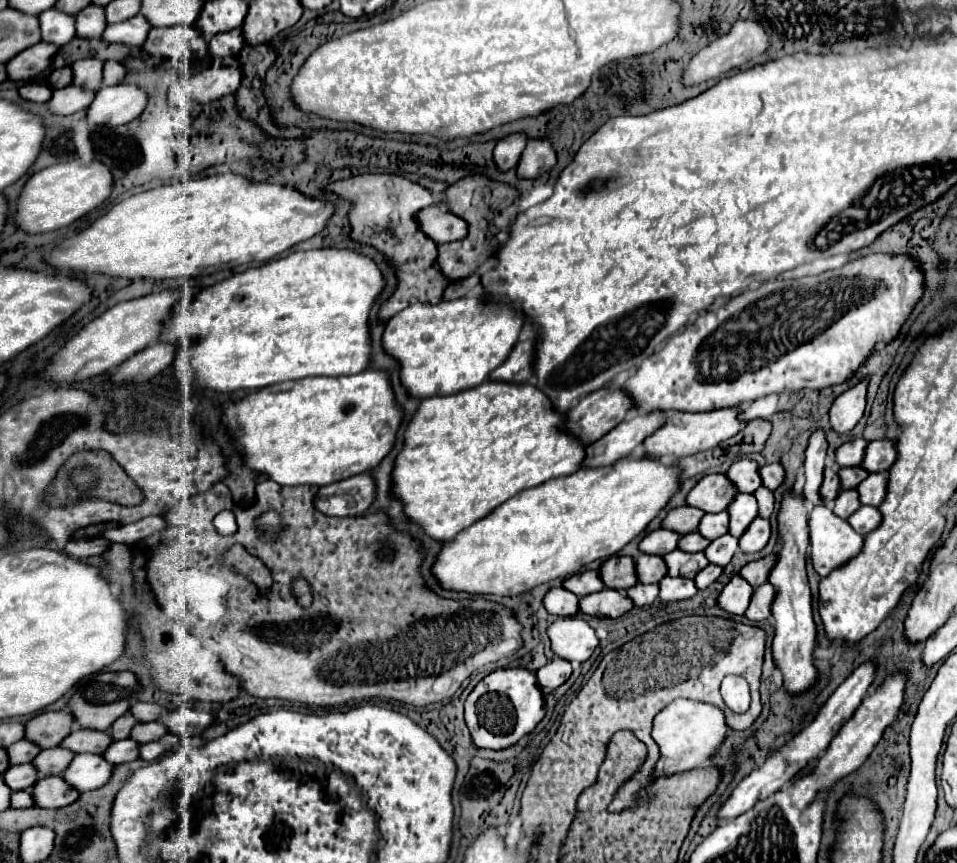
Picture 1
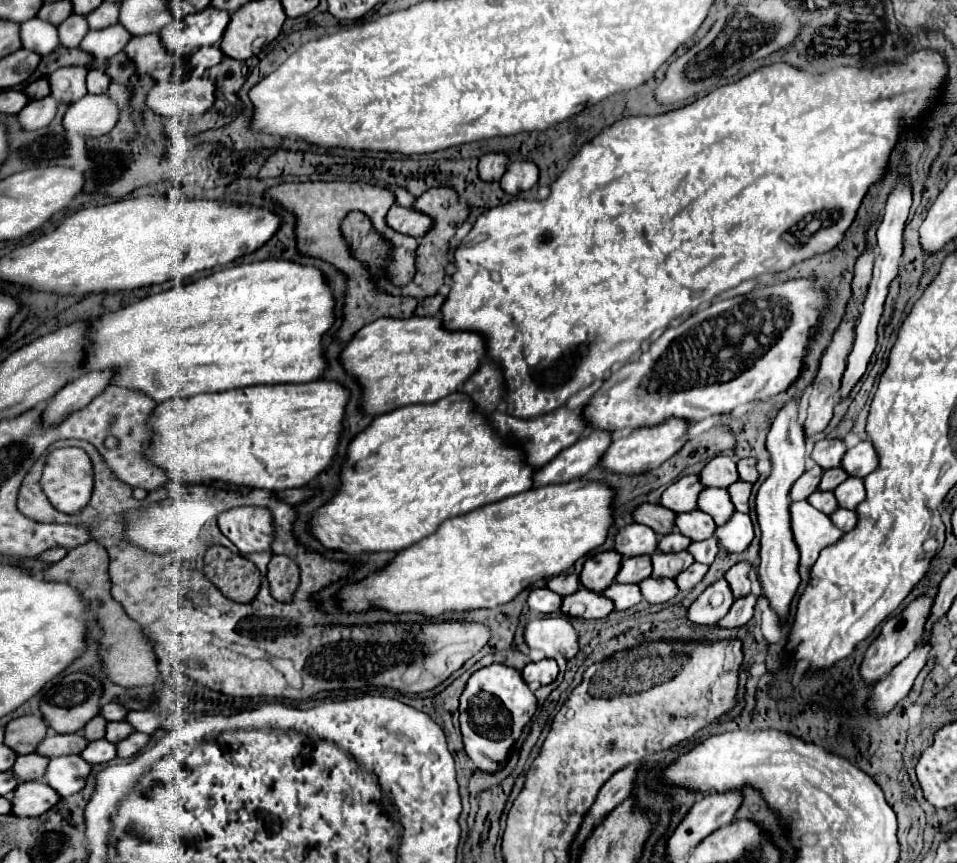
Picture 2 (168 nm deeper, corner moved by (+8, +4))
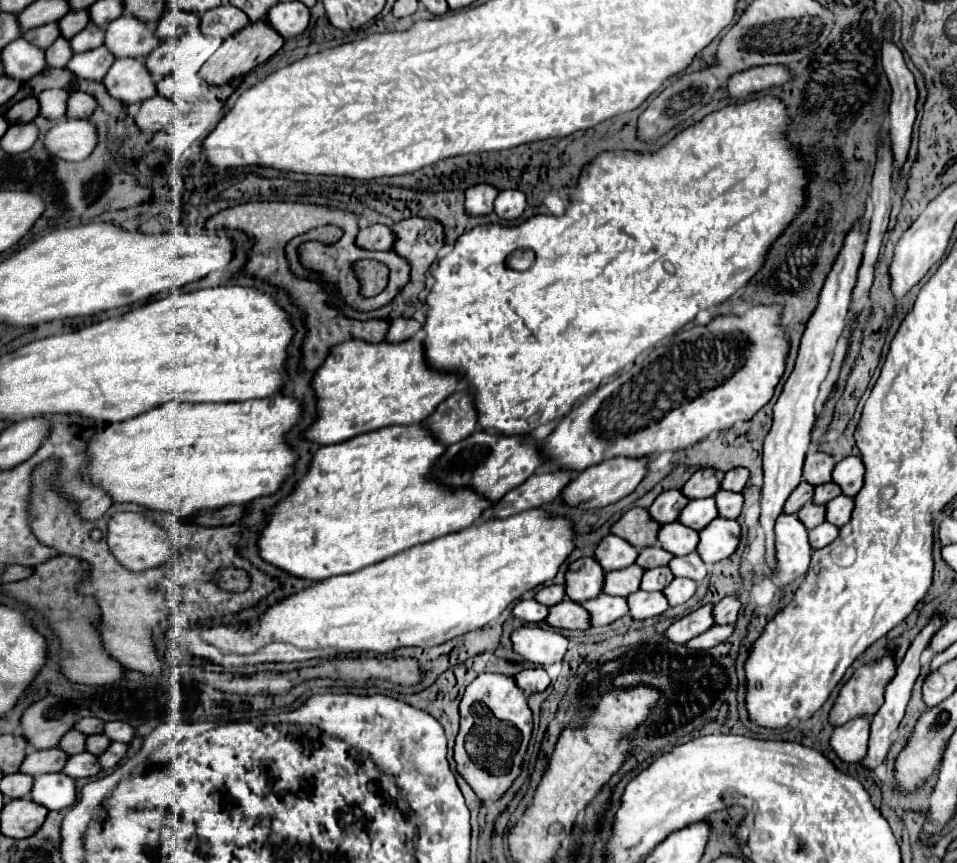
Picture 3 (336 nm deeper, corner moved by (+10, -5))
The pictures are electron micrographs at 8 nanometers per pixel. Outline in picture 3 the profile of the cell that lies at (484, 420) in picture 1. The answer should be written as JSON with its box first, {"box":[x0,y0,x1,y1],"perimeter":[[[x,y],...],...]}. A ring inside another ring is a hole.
{"box":[257,424,493,582],"perimeter":[[[419,424],[387,426],[339,444],[321,446],[313,454],[303,478],[293,486],[293,492],[267,512],[265,528],[257,542],[259,556],[289,576],[319,582],[329,576],[357,572],[411,546],[473,526],[493,502],[481,498],[473,490],[453,492],[425,478],[443,450],[445,446],[441,446],[433,434]]]}

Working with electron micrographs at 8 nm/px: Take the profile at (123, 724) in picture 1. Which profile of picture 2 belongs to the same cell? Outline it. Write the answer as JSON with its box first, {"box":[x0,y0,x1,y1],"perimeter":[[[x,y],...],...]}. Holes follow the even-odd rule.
{"box":[85,715,107,741],"perimeter":[[[97,715],[95,719],[91,719],[85,727],[85,737],[89,741],[97,741],[97,739],[103,739],[105,737],[105,729],[107,729],[107,719]]]}

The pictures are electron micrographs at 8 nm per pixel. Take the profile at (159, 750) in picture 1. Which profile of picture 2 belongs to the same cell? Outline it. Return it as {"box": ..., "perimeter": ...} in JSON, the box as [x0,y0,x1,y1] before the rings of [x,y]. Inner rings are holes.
{"box":[117,733,149,759],"perimeter":[[[131,733],[125,741],[117,743],[117,753],[123,759],[129,759],[133,755],[137,755],[141,749],[145,749],[145,745],[149,743],[149,735],[147,733]]]}

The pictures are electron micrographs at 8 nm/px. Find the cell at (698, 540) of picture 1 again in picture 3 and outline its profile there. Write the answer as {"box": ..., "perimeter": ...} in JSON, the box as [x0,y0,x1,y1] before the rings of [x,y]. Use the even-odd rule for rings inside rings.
{"box":[635,546,673,570],"perimeter":[[[651,546],[651,548],[645,548],[639,552],[635,564],[641,566],[643,570],[649,570],[649,568],[657,568],[657,566],[667,566],[671,558],[673,558],[673,554],[661,550],[661,546]]]}

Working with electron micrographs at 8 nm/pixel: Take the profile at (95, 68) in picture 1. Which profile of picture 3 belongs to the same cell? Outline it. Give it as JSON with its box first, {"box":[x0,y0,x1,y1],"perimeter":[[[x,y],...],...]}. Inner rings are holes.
{"box":[37,90,69,120],"perimeter":[[[45,90],[37,96],[39,100],[39,116],[49,118],[49,120],[61,120],[65,116],[65,106],[67,106],[69,92],[67,90]]]}

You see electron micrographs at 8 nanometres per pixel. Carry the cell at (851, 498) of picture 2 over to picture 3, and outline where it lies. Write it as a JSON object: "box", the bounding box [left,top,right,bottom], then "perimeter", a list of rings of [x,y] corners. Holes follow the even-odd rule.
{"box":[825,496,853,526],"perimeter":[[[837,496],[837,498],[833,498],[827,506],[825,506],[825,510],[827,510],[827,514],[825,514],[825,520],[827,522],[831,522],[833,526],[845,526],[847,522],[849,522],[849,518],[851,518],[851,510],[853,510],[853,498],[849,498],[849,496]]]}

